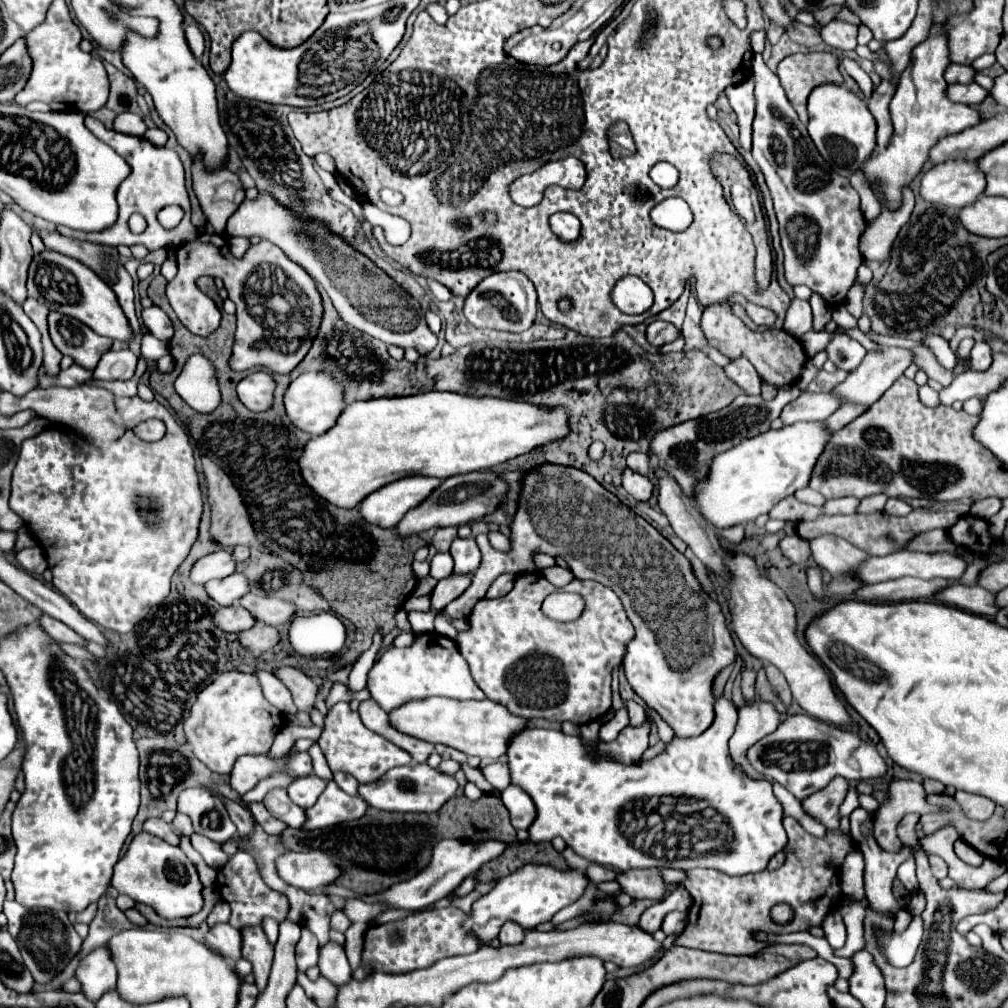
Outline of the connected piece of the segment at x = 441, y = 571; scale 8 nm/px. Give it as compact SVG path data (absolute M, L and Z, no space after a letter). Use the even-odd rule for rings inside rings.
M435 554L430 562L430 576L435 580L447 578L449 572L453 572L453 558L449 554Z

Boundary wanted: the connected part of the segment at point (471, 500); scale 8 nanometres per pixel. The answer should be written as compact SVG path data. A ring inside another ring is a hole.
M469 472L469 474L457 474L451 478L441 480L441 484L429 494L429 498L417 508L411 508L403 520L395 526L395 532L399 536L411 536L411 534L421 534L431 528L447 528L447 526L461 526L469 524L473 520L483 518L491 510L495 510L497 504L505 498L507 484L489 472Z

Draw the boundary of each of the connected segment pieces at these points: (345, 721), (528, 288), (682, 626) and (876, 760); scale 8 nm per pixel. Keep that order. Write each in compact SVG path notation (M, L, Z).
M337 702L335 706L329 708L329 712L325 714L323 734L319 736L317 742L319 742L319 746L327 758L327 764L333 772L347 772L347 774L355 776L359 780L359 784L377 780L393 766L403 766L403 764L413 762L413 758L403 748L393 746L383 736L365 728L363 722L359 720L359 714L353 712L347 702Z
M495 272L483 278L465 298L465 318L475 328L493 328L505 332L527 330L537 314L537 294L523 272Z
M539 464L529 470L521 480L519 504L509 530L509 552L495 550L487 536L477 536L483 562L471 586L445 606L445 616L435 618L435 632L455 638L457 630L449 620L465 618L499 574L509 572L517 576L519 572L537 572L533 562L535 552L559 556L569 564L575 578L597 580L621 598L627 618L635 628L635 638L629 642L623 658L631 688L647 706L657 710L677 736L689 738L703 734L715 718L713 678L737 654L721 606L703 590L691 562L593 476L573 466Z
M787 714L771 736L761 738L753 744L753 748L749 748L747 756L749 764L753 764L757 772L779 782L799 800L815 790L821 790L833 776L843 776L849 782L869 782L883 778L887 772L887 766L877 750L855 732L815 720L807 714Z

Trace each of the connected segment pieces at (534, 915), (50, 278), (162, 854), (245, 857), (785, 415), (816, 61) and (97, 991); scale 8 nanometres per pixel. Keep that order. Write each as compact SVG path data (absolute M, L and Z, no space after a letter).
M525 864L515 872L511 872L509 876L497 880L493 890L473 904L471 912L473 934L483 944L489 944L493 938L497 938L499 928L505 920L515 920L525 930L533 930L537 924L549 922L561 908L577 902L585 894L589 884L591 882L587 880L585 872L577 868L557 870L545 864Z
M43 250L35 254L29 266L27 292L37 302L45 304L49 310L81 320L101 336L109 336L113 340L123 340L123 342L131 340L131 330L117 302L115 292L91 268L85 268L85 264L73 260L71 256L61 256L61 252L53 250Z
M147 832L137 834L125 856L115 864L115 874L111 886L133 898L135 902L151 906L161 918L189 918L203 908L203 894L201 894L201 880L197 874L195 864L185 856L179 846L171 846L157 836Z
M237 852L235 856L231 856L229 862L219 870L217 890L221 892L221 898L225 902L229 902L229 906L231 906L229 924L237 930L243 930L249 926L263 926L265 918L273 918L273 920L285 920L287 918L287 912L289 912L287 896L283 892L269 888L261 880L255 860L245 852Z
M803 392L797 400L789 402L781 410L781 420L785 426L795 422L821 422L829 418L839 408L839 400L831 394L809 394Z
M797 52L783 58L777 66L777 76L785 94L799 114L801 122L807 124L807 96L809 92L827 82L843 84L843 76L839 72L839 58L831 52Z
M97 948L89 956L85 956L75 972L75 978L81 982L81 992L87 1000L101 998L103 992L115 988L117 970L111 962L107 948Z

